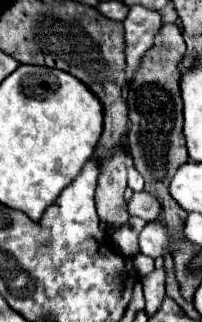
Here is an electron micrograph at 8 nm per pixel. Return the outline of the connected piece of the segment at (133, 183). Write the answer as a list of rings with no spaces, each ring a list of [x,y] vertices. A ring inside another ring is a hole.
[[[128,164],[128,188],[132,192],[142,192],[144,190],[144,180],[142,180],[140,172],[132,168],[132,164]]]

